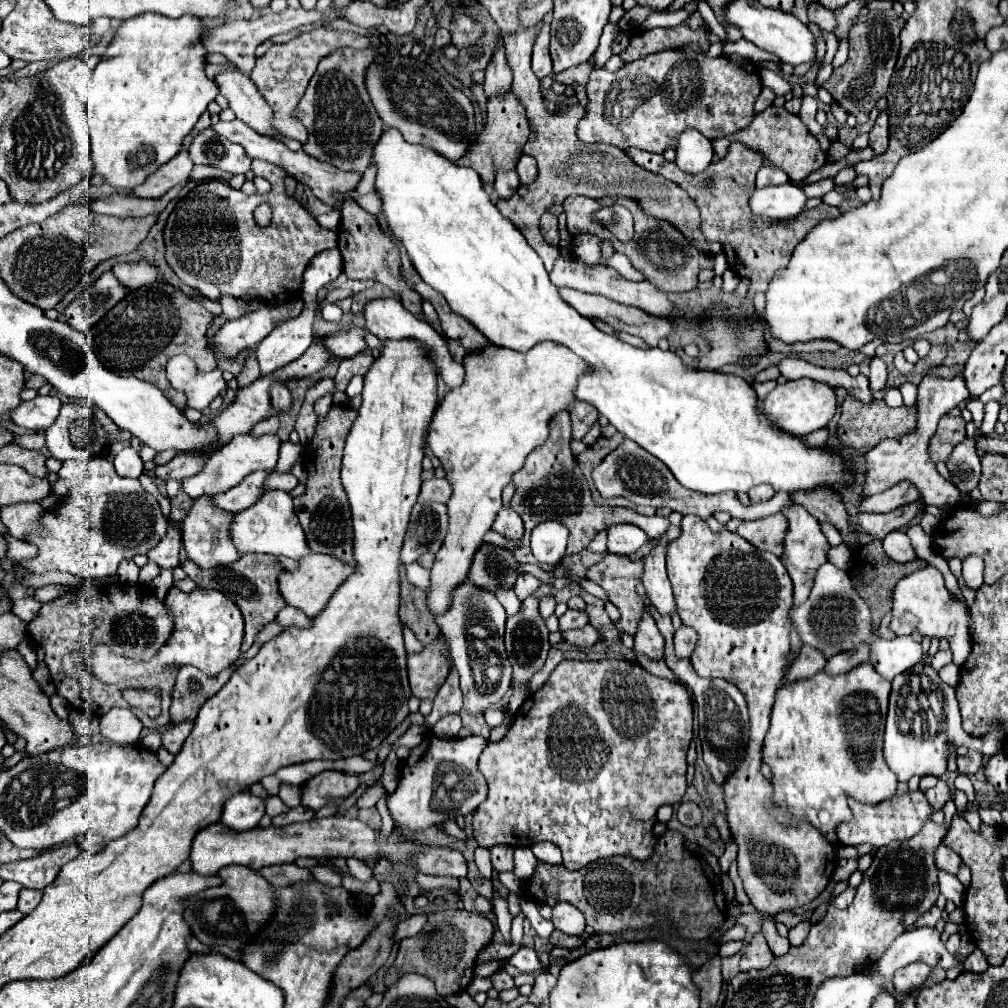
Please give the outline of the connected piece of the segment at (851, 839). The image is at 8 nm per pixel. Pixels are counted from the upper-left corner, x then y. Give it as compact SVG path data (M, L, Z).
M908 792L904 796L894 796L890 800L884 800L876 806L860 804L856 800L850 800L850 808L854 814L852 822L844 822L838 826L838 838L842 844L848 846L858 846L858 844L874 844L874 846L886 846L892 840L908 840L910 836L916 836L922 828L922 824L932 816L934 808L930 802L926 802L926 796L918 792Z

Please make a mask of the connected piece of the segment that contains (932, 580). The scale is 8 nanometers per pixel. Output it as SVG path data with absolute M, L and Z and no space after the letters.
M926 566L898 582L894 588L894 608L892 608L892 624L890 630L898 636L908 636L912 632L920 632L928 638L946 638L950 642L950 650L954 656L954 664L964 664L966 656L970 654L970 634L968 634L968 606L960 602L960 598L944 586L942 574Z

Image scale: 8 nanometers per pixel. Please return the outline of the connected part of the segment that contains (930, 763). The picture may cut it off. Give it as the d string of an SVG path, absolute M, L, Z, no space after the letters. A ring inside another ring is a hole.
M920 662L910 672L904 672L902 676L896 676L892 680L892 692L890 692L890 708L888 708L888 720L886 720L886 732L884 732L884 758L890 766L890 770L898 776L900 782L908 782L912 776L942 776L946 772L946 764L950 758L950 744L954 748L966 746L968 750L976 750L982 756L994 756L1002 750L1004 732L990 732L990 736L984 738L972 738L966 732L962 732L962 724L954 724L954 688L948 684L940 684L940 692L944 694L944 716L936 718L930 716L928 708L922 708L926 702L920 700L920 688L914 688L912 678L918 680L920 674L926 674L928 678L936 678L936 670L932 666L926 666ZM910 704L920 704L918 712ZM912 716L920 716L920 726L912 722Z

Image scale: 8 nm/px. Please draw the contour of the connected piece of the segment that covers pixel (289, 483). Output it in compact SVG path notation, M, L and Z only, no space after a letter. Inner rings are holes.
M268 472L266 476L266 484L262 484L262 494L268 490L284 490L284 492L292 492L292 488L298 484L298 478L292 472Z

